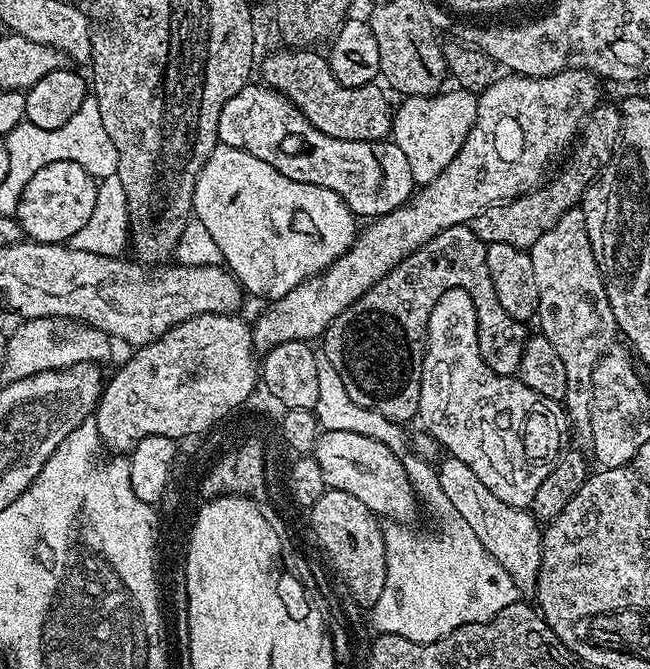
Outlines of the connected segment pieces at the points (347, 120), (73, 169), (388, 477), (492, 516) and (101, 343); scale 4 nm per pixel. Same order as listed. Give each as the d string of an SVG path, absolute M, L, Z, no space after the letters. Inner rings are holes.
M316 50L272 52L258 64L258 76L267 87L276 89L295 104L298 111L322 134L339 140L384 142L391 137L394 108L384 97L385 89L373 82L351 88L334 78L327 59Z
M63 160L42 166L42 170L26 182L26 190L22 190L22 198L16 207L15 217L20 221L25 237L38 244L68 242L86 225L94 209L96 187L97 181L82 166L78 166L78 162Z
M329 428L321 431L316 440L314 457L321 467L322 478L328 488L354 494L358 502L366 502L368 509L385 521L412 522L408 520L415 518L418 501L404 469L403 459L382 446L382 442L374 442L364 434L354 434L350 430Z
M445 455L439 461L436 474L442 494L446 494L450 506L462 514L466 526L474 530L488 555L496 559L498 566L502 566L510 578L514 578L521 594L535 593L542 562L542 528L536 517L528 508L515 508L510 506L510 502L502 502L502 498L497 498L485 484L478 482L478 474L474 474L474 470L458 458Z
M36 320L36 328L25 328L23 323L15 325L15 332L8 336L8 363L6 374L8 380L30 378L34 372L54 372L69 364L91 364L104 362L108 356L109 337L103 332L90 330L89 325L83 322L57 322L53 328L44 328L44 320Z

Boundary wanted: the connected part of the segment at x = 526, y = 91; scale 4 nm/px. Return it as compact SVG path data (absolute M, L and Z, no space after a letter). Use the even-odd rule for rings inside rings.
M572 68L569 72L559 72L553 76L522 76L519 74L504 74L497 78L491 86L484 92L479 93L477 102L477 118L473 124L473 128L469 132L461 150L452 162L431 183L423 185L408 201L407 205L402 208L395 208L393 212L387 212L384 216L377 216L371 222L359 229L356 233L356 241L346 250L346 254L342 254L325 272L321 272L318 276L311 276L309 280L303 280L298 286L294 286L294 290L290 290L290 294L286 294L282 298L271 301L267 305L268 308L260 317L257 318L256 324L251 325L252 330L252 346L257 353L263 354L269 352L274 346L282 346L282 342L294 342L295 340L307 340L309 342L323 337L324 331L328 329L334 322L334 318L338 318L338 314L342 314L351 306L358 298L362 298L362 294L366 294L366 290L370 290L379 282L383 276L390 274L390 270L394 270L403 260L412 252L417 252L426 242L430 242L430 238L434 238L438 234L442 234L442 230L446 230L450 226L458 226L459 224L471 225L472 219L478 214L482 214L492 204L503 204L507 201L514 200L518 196L523 196L543 185L546 177L549 175L548 167L571 146L576 140L576 135L580 132L580 127L584 124L584 119L591 114L596 108L596 103L600 100L600 84L596 73L589 72L586 68Z

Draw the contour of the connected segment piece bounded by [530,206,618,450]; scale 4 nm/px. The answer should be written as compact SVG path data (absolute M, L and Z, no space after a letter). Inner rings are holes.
M583 207L572 208L530 249L534 262L534 278L538 282L538 321L539 331L558 350L562 363L566 366L566 394L563 398L564 414L568 417L570 436L576 439L575 447L588 450L592 447L592 399L594 398L594 370L604 353L613 347L618 340L618 329L614 310L610 310L610 298L606 294L604 279L600 267L590 246L590 234L586 234L586 218Z

